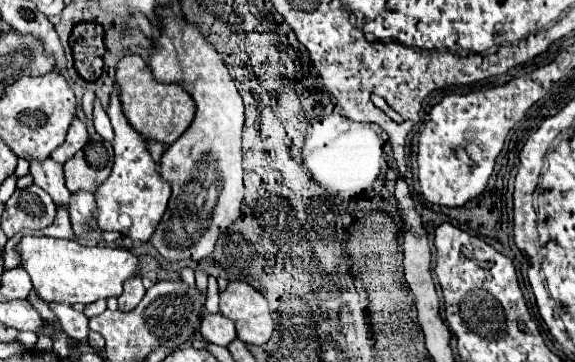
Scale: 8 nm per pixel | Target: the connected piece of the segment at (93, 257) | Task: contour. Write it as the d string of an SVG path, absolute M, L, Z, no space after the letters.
M26 235L16 245L20 255L22 269L28 271L32 279L32 287L42 301L56 301L64 305L76 303L92 303L96 299L118 297L122 291L122 283L138 275L138 259L128 253L126 249L112 249L112 247L86 247L78 245L72 239L54 239L54 237L36 237Z

